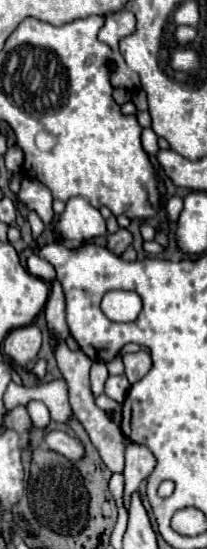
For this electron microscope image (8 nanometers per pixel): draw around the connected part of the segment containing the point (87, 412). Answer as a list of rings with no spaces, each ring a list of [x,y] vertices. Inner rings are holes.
[[[62,344],[56,350],[56,362],[58,362],[58,368],[62,372],[62,378],[68,384],[68,400],[70,400],[70,406],[72,406],[72,412],[74,412],[76,420],[88,432],[88,436],[90,436],[92,444],[96,446],[96,450],[100,452],[104,464],[112,472],[122,472],[124,470],[124,444],[122,444],[122,434],[120,434],[120,428],[114,422],[110,422],[110,418],[106,416],[106,412],[100,410],[96,406],[96,402],[94,402],[94,394],[90,390],[90,378],[88,378],[88,370],[92,366],[92,360],[86,354],[74,352],[66,344]]]

